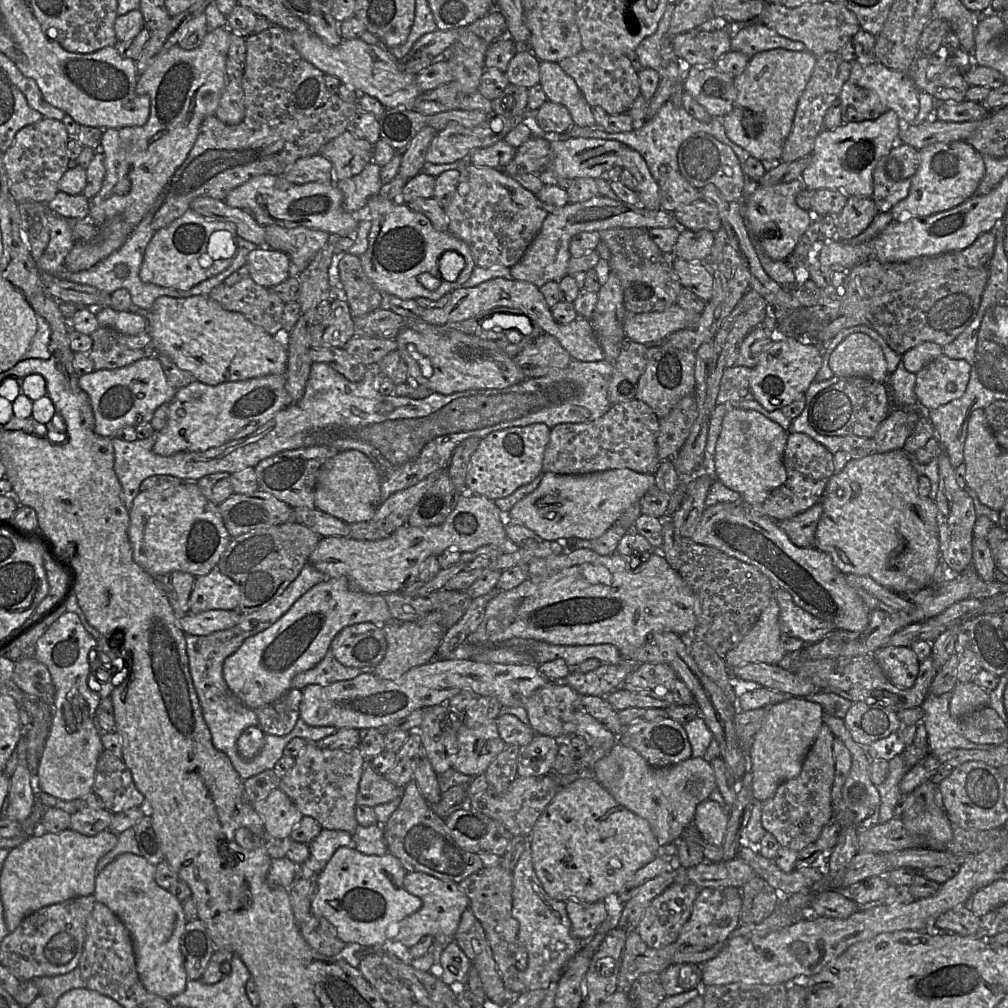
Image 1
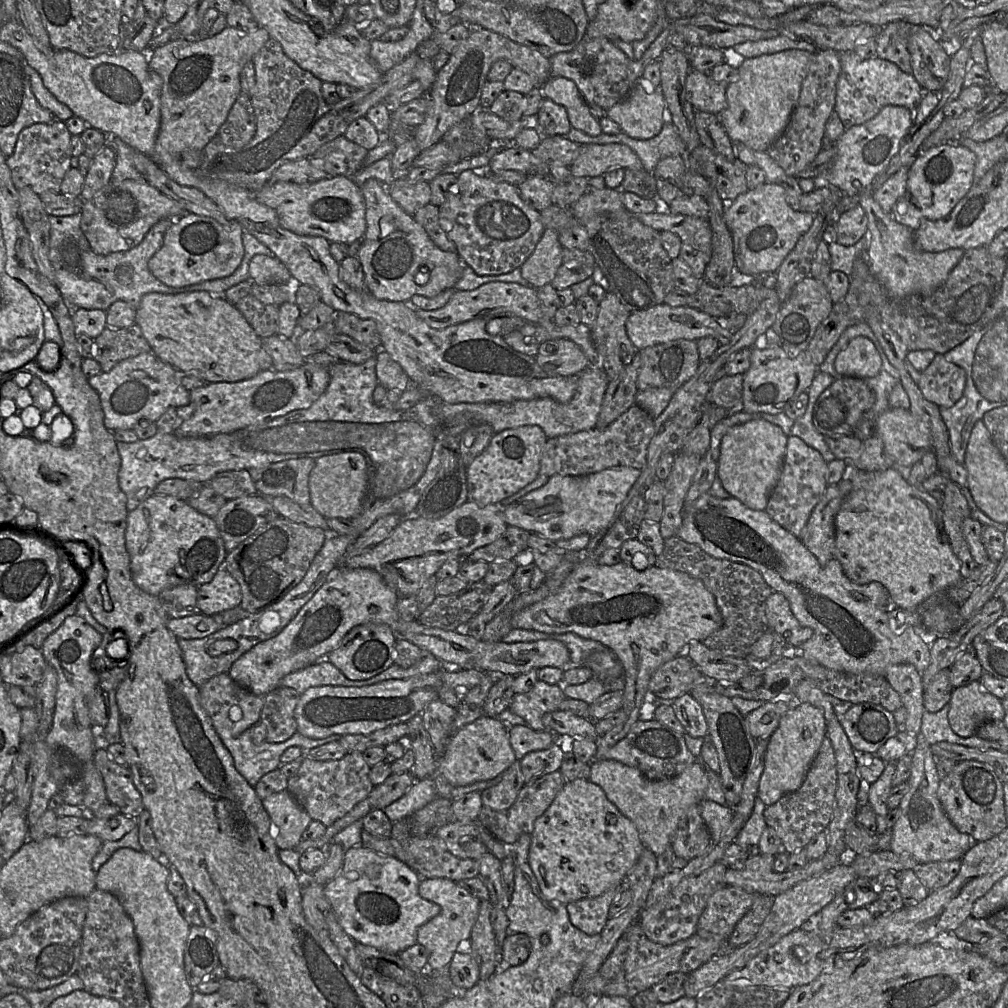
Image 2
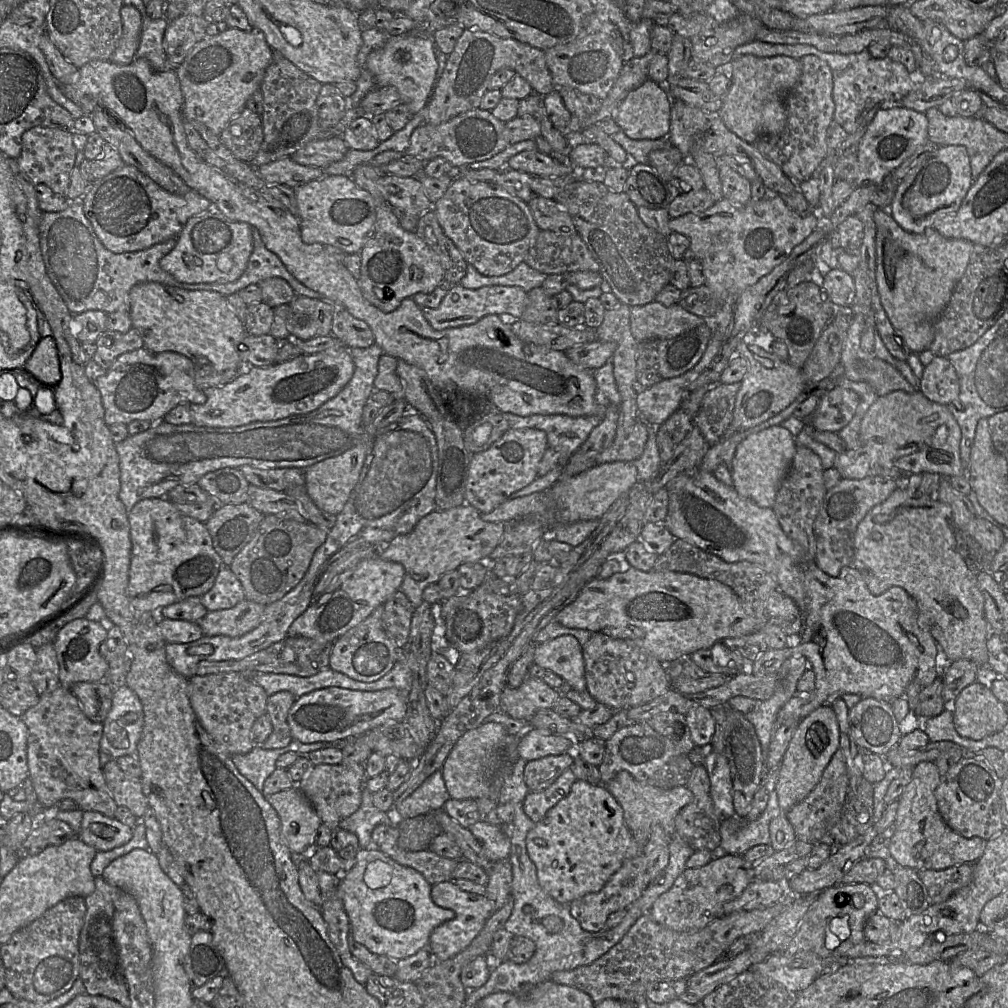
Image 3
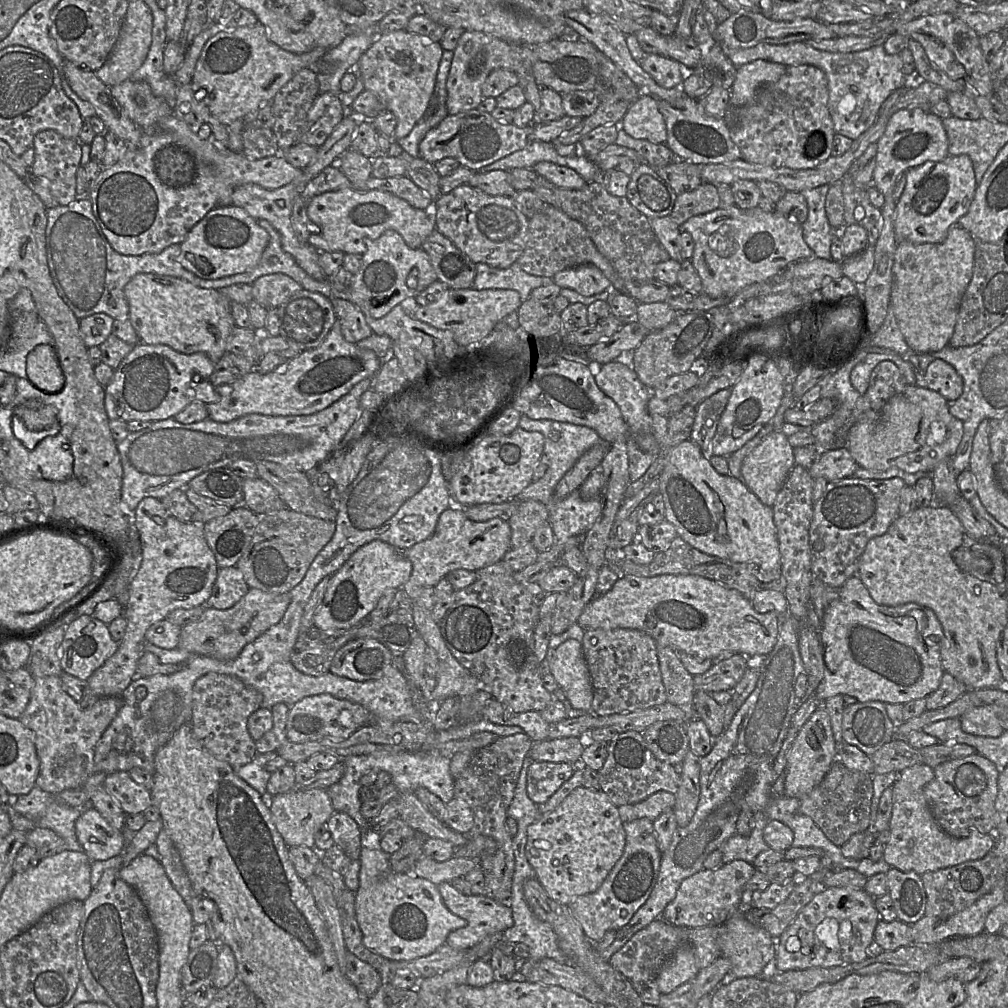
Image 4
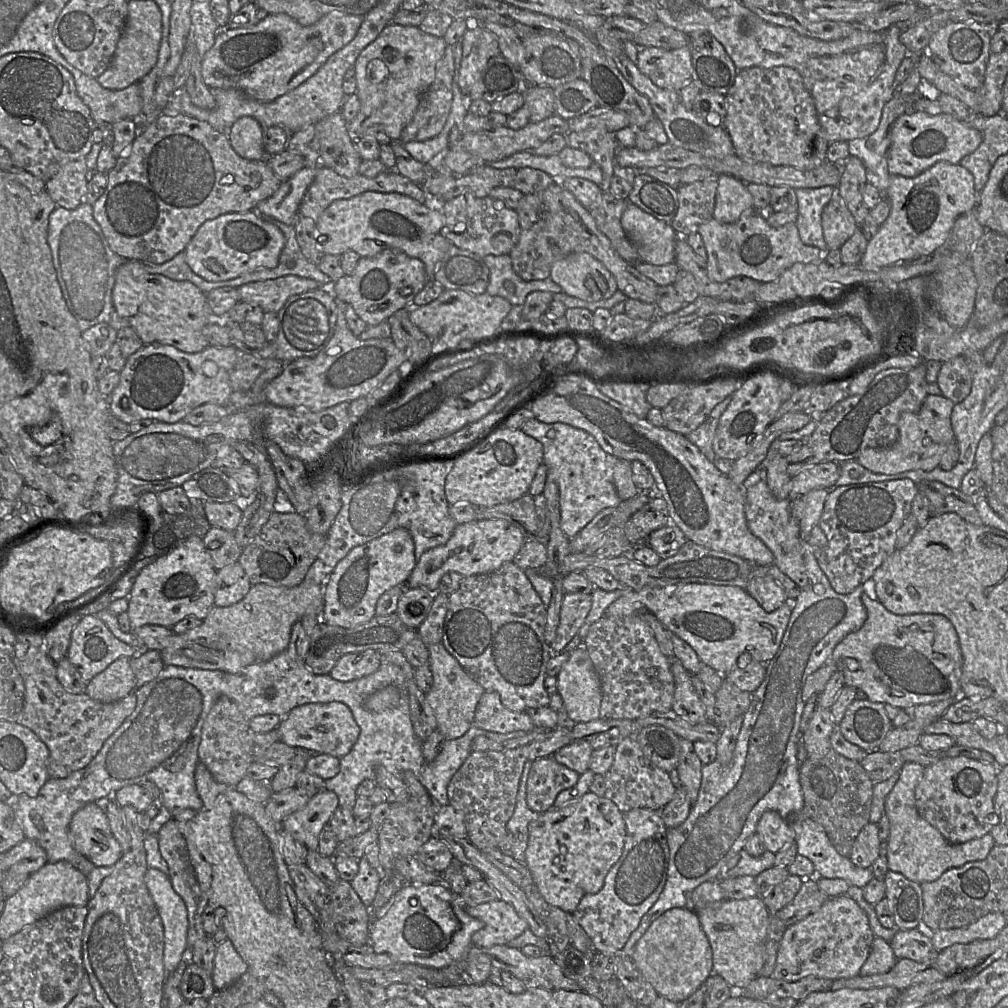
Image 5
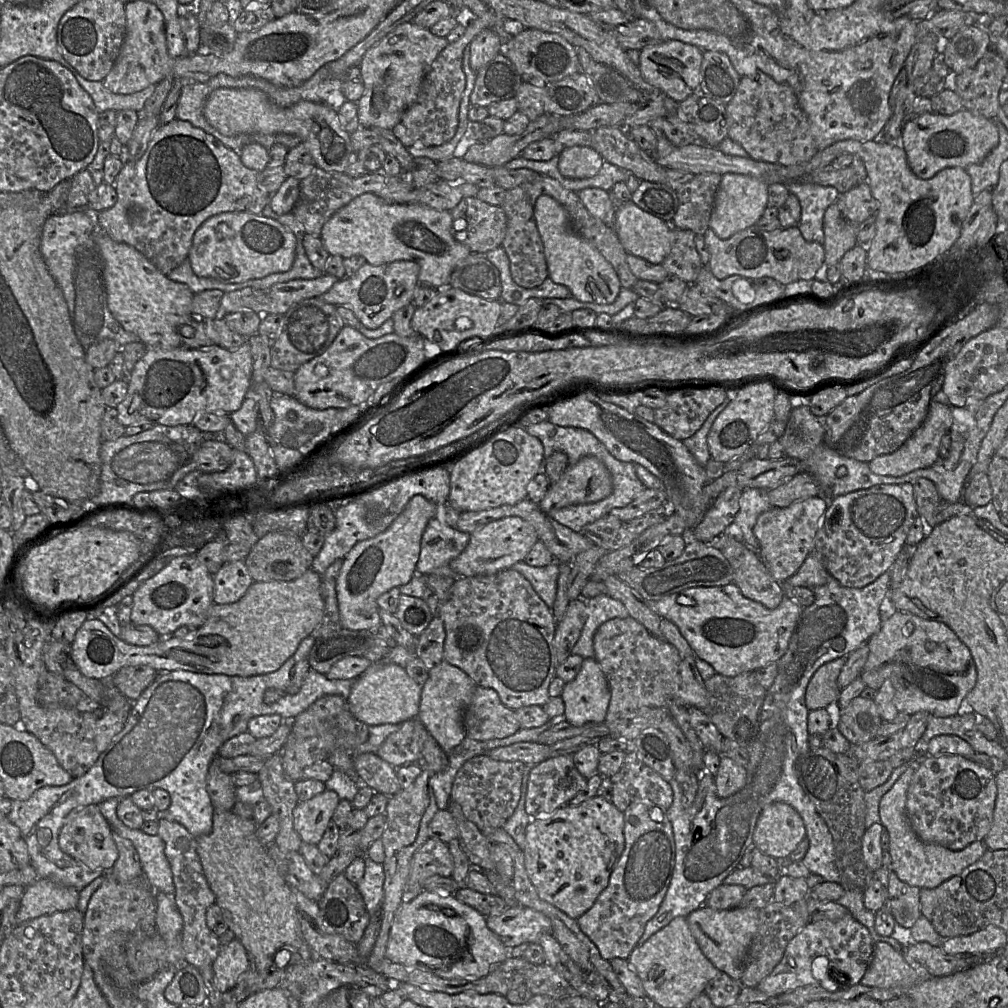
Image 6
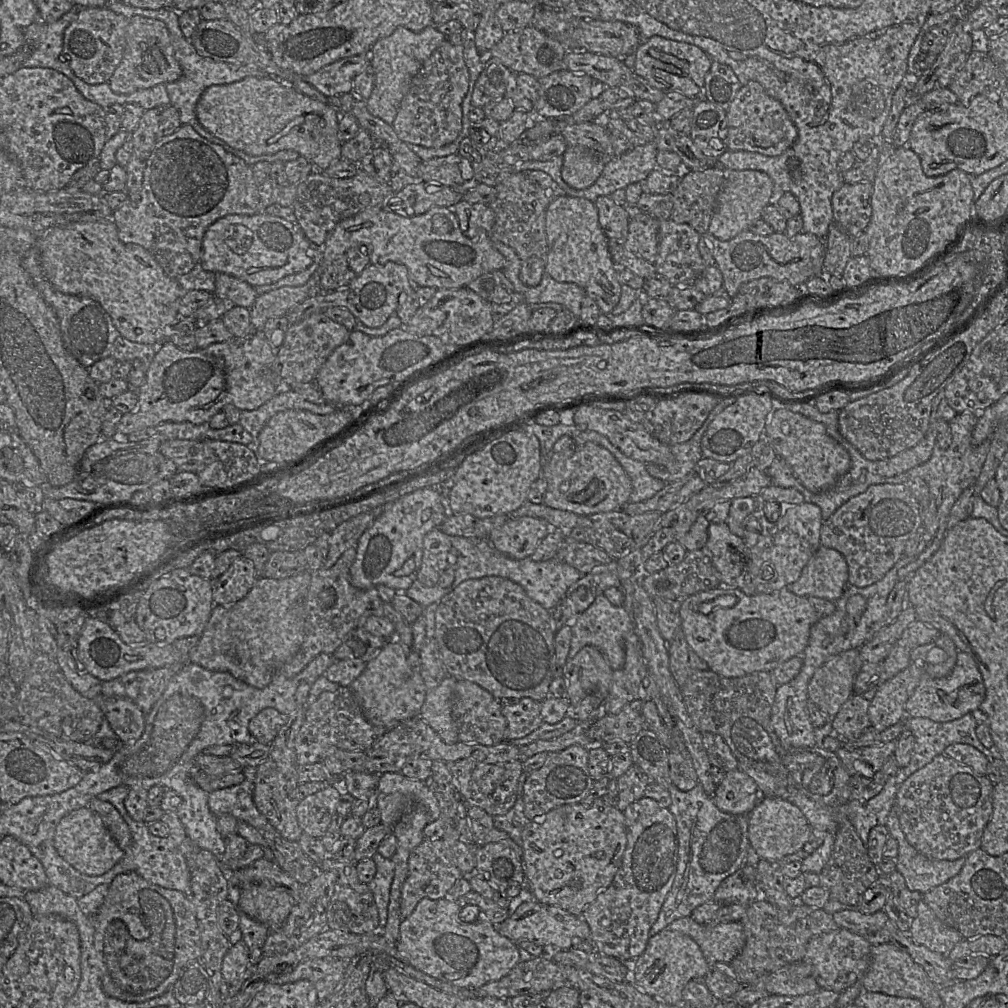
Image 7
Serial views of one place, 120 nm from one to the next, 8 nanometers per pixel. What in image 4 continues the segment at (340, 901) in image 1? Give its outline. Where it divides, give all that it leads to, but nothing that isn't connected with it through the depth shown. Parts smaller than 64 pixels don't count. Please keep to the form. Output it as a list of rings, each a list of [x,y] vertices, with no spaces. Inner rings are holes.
[[[369,844],[360,852],[359,887],[355,892],[355,911],[363,934],[363,944],[372,952],[392,961],[413,960],[433,953],[445,944],[450,932],[467,925],[444,904],[438,886],[415,873],[396,873],[390,866],[390,855],[378,845]]]

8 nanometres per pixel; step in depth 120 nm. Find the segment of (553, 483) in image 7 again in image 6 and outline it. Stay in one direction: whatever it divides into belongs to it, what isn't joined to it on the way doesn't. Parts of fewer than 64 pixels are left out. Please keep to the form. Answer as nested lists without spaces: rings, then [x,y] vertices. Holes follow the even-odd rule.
[[[594,456],[569,465],[561,478],[550,484],[539,508],[548,514],[570,505],[595,503],[612,492],[612,478],[606,466]]]

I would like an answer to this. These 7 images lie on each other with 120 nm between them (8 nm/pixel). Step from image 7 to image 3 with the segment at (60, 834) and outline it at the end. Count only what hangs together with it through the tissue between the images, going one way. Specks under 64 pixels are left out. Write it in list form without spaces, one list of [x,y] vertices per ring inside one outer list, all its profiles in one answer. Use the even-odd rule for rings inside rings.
[[[84,811],[78,837],[100,852],[125,845],[132,835],[133,828],[117,819],[96,811]]]

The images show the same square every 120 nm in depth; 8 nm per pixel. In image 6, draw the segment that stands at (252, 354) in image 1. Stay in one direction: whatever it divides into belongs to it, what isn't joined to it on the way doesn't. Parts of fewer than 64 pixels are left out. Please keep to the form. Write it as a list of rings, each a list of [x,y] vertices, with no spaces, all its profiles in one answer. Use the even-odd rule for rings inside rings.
[[[101,230],[96,233],[96,243],[103,259],[108,308],[120,325],[126,331],[135,334],[147,347],[178,348],[182,346],[177,330],[179,325],[194,317],[191,313],[194,296],[192,290],[184,283],[169,279],[134,247],[112,240]]]

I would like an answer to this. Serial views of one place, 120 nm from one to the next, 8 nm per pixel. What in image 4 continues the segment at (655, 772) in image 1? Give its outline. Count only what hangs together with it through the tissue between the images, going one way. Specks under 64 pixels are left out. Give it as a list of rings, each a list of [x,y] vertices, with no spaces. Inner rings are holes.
[[[661,790],[639,803],[619,806],[618,811],[623,823],[643,817],[654,821],[665,810],[673,808],[675,802],[675,794]]]

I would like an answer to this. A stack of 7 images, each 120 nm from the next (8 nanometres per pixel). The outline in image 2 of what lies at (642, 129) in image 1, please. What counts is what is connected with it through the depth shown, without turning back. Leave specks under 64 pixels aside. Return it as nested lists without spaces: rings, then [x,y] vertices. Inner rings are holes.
[[[668,118],[664,122],[660,133],[646,140],[631,138],[623,132],[614,135],[601,133],[598,136],[590,136],[573,127],[566,135],[566,138],[581,145],[591,143],[627,145],[639,157],[644,170],[648,172],[652,172],[658,162],[666,157],[684,157],[687,154],[686,145],[679,136],[676,127]]]

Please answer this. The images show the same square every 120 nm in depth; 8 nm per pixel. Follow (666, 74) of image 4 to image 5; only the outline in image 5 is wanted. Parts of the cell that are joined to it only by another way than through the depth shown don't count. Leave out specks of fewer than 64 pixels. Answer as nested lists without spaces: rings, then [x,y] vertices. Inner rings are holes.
[[[643,47],[639,51],[637,67],[656,86],[680,92],[692,80],[691,47],[672,50]]]

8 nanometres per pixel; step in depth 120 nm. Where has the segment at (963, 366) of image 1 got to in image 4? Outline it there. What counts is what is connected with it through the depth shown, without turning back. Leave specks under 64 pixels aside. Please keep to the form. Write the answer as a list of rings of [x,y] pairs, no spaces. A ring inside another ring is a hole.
[[[934,359],[924,378],[928,389],[937,392],[948,402],[957,400],[963,392],[963,379],[954,367],[942,359]]]

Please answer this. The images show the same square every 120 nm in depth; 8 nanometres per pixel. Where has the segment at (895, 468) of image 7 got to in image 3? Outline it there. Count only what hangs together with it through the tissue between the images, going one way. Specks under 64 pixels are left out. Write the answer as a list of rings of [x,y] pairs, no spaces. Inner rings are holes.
[[[902,390],[879,396],[866,411],[860,427],[861,446],[873,460],[873,465],[898,468],[907,473],[938,473],[941,477],[965,475],[960,460],[961,430],[947,405],[930,401],[920,390],[907,393]]]

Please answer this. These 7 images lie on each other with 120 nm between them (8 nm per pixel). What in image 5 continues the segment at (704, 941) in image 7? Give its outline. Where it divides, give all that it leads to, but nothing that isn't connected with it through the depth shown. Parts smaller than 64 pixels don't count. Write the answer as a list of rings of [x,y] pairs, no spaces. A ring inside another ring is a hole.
[[[762,899],[723,900],[696,913],[712,949],[713,974],[721,976],[735,992],[744,989],[765,963],[770,912]]]

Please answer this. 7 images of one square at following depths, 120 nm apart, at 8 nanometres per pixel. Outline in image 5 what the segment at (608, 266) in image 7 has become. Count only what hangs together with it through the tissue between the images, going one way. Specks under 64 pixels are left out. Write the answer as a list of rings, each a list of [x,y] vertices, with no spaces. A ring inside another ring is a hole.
[[[586,252],[557,258],[552,265],[549,278],[562,288],[563,293],[588,302],[609,299],[618,290],[616,280],[608,269]]]

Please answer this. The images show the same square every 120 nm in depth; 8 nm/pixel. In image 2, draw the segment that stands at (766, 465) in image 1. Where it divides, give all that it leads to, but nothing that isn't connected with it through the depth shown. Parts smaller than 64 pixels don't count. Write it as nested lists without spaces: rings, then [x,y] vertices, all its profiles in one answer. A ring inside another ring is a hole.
[[[764,419],[731,427],[721,440],[717,476],[723,487],[753,510],[765,510],[783,469],[788,436],[782,428]]]

